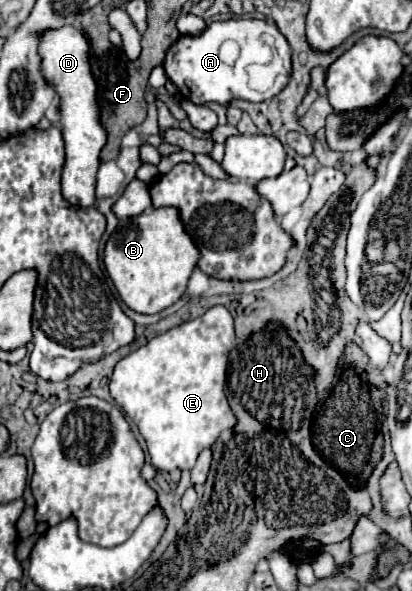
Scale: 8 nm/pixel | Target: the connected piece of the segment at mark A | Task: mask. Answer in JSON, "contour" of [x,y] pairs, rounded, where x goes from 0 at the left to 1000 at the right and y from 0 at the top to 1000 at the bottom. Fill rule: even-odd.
{"contour":[[[551,34],[551,37],[507,41],[498,54],[488,54],[483,61],[434,64],[410,81],[405,105],[396,108],[396,115],[405,115],[405,129],[439,152],[439,162],[468,176],[512,176],[512,173],[556,176],[561,169],[575,169],[575,166],[590,166],[604,173],[638,173],[677,159],[701,139],[706,95],[701,95],[701,74],[672,44],[658,44],[643,34]],[[638,61],[648,61],[653,71],[633,71]]]}

